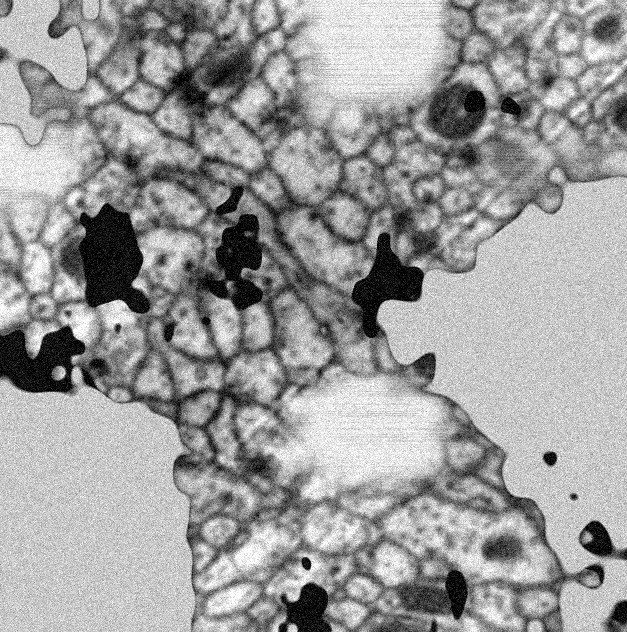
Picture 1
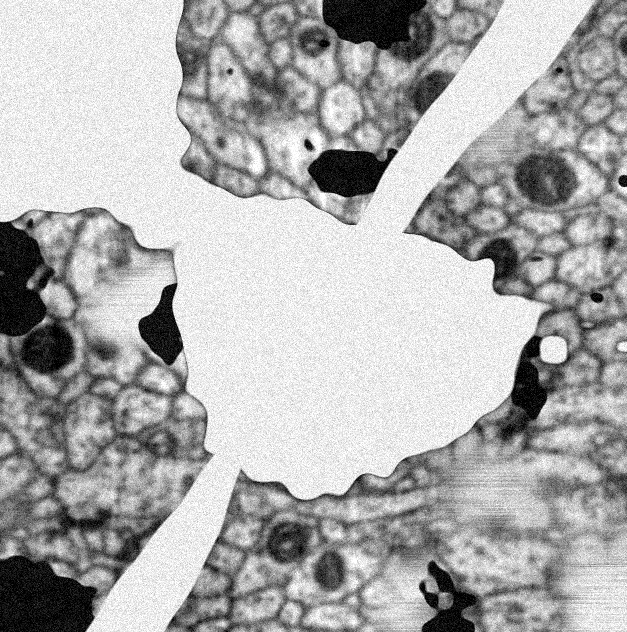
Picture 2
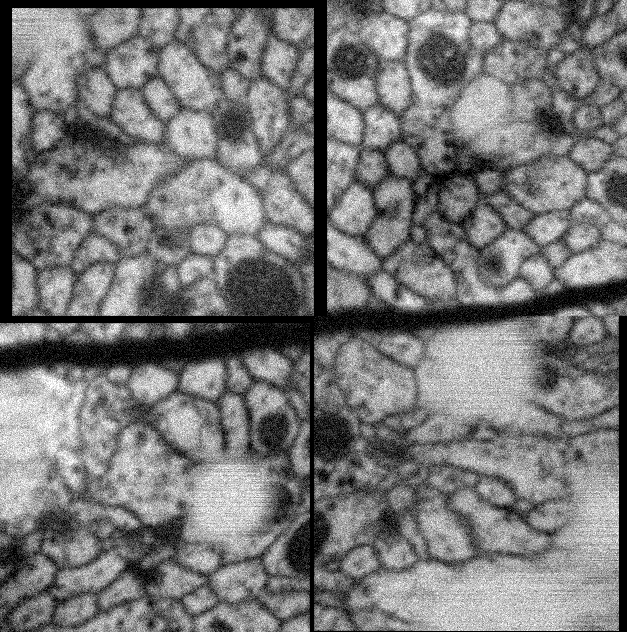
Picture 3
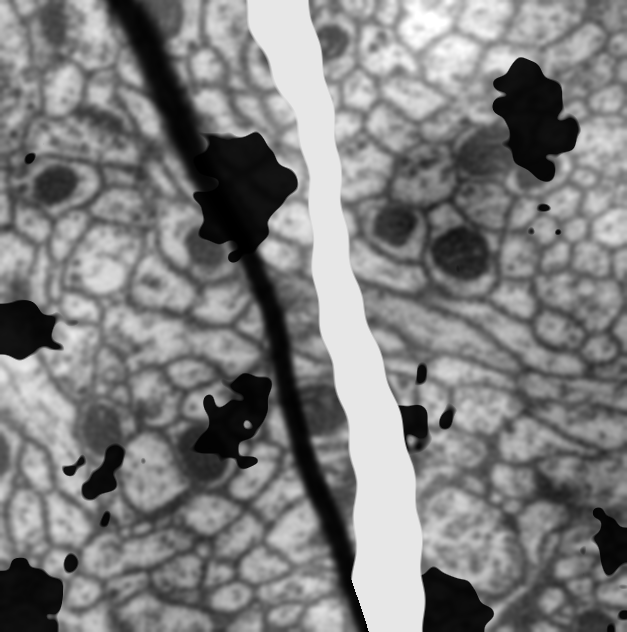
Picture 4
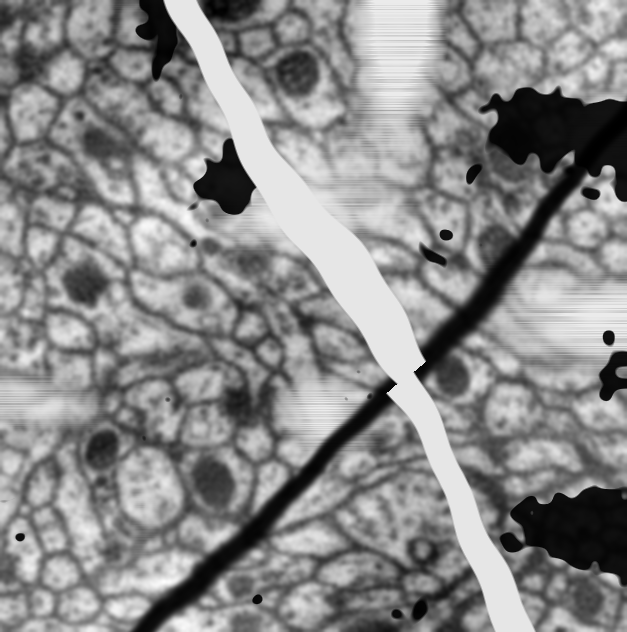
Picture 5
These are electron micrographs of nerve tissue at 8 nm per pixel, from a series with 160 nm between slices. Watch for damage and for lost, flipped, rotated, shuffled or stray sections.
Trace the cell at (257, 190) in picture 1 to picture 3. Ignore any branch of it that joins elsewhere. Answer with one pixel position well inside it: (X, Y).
(345, 252)

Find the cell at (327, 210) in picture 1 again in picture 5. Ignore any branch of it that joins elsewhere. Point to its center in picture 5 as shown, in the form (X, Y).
(351, 159)

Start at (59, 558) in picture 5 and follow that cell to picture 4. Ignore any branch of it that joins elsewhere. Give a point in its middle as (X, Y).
(58, 563)

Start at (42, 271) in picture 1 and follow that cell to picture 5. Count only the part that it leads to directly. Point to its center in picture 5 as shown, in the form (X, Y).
(6, 204)

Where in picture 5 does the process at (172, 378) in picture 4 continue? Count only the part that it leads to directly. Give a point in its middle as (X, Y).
(213, 380)

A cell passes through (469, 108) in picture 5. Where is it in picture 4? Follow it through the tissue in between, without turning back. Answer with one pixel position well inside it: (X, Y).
(407, 95)

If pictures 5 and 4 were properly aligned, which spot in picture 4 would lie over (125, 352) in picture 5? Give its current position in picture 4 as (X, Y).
(126, 328)

